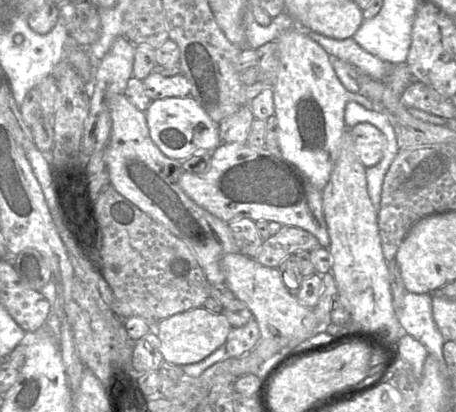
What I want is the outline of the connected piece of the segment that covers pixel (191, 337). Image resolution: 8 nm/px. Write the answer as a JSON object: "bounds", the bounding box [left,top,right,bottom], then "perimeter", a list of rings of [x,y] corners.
{"bounds":[156,298,251,366],"perimeter":[[[234,298],[220,314],[211,313],[200,307],[161,320],[156,324],[156,333],[160,340],[163,360],[177,366],[197,363],[224,345],[232,328],[245,325],[251,318],[249,308]]]}

